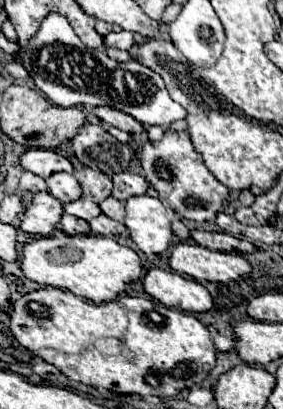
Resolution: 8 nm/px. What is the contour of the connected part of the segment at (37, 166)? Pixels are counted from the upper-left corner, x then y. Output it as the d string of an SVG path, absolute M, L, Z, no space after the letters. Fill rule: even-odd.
M27 149L21 155L21 167L43 179L47 179L51 173L57 173L57 171L73 173L73 165L65 157L49 149Z

